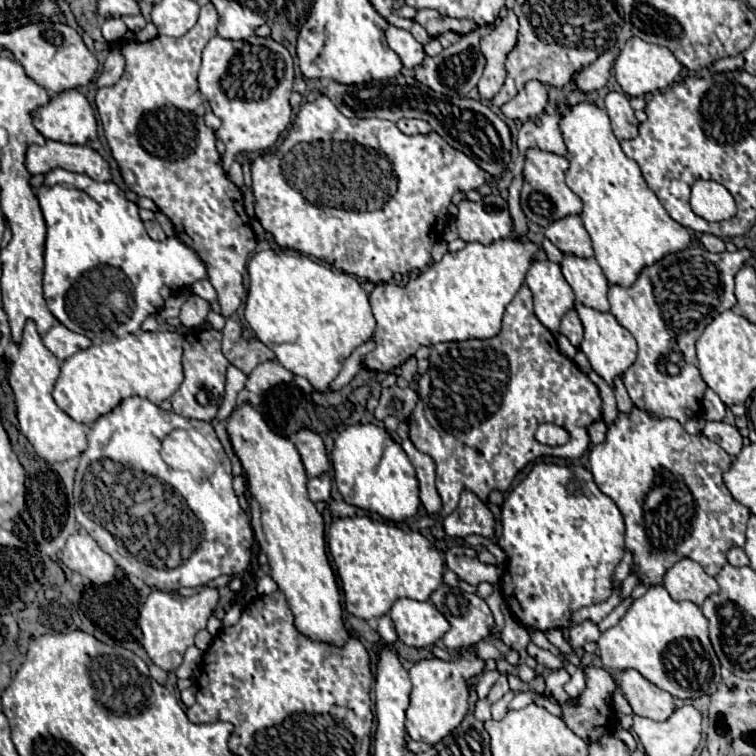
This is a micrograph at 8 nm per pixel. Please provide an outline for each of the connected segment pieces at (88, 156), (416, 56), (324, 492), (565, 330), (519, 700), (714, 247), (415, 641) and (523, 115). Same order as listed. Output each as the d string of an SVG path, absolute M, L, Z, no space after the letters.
M47 140L45 146L29 146L25 152L25 168L29 174L47 174L53 168L65 168L71 172L87 174L93 180L109 182L109 164L89 146L79 144L65 144Z
M389 26L387 32L387 44L391 46L391 50L395 50L403 62L405 68L415 68L419 66L423 60L425 60L425 50L423 50L423 44L419 44L411 32L403 30L403 28L395 28L395 26Z
M321 474L317 478L309 478L307 490L309 490L309 498L313 502L329 500L329 492L331 492L331 480L329 480L329 476L327 474Z
M567 310L565 312L565 316L561 320L561 326L559 326L559 332L563 336L567 336L569 342L575 348L581 344L581 340L583 340L583 324L581 324L581 320L579 320L579 316L577 316L575 310Z
M529 690L529 692L519 692L519 694L511 700L509 710L511 710L511 708L513 708L513 710L517 710L517 708L525 708L527 704L535 702L537 698L539 698L539 694L537 694L537 692L533 692L533 690Z
M701 234L701 244L707 248L707 250L711 250L711 252L719 252L719 250L725 250L725 242L721 240L721 238L717 238L717 236L713 236L713 234Z
M399 598L391 606L389 616L395 624L399 640L415 648L433 646L449 630L445 616L429 602Z
M531 80L513 100L501 106L501 112L505 118L511 120L529 120L539 116L545 104L547 104L547 86L537 80Z

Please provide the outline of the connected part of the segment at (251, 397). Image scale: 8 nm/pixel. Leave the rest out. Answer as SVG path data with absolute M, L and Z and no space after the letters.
M263 362L247 376L245 388L237 396L237 406L243 404L245 400L259 404L259 398L267 388L281 384L281 382L291 382L293 378L295 376L289 370L285 370L279 362Z

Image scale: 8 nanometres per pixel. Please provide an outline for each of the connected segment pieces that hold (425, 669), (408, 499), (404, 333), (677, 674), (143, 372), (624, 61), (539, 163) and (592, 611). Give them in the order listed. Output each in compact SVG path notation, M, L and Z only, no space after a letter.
M465 648L459 652L455 660L429 658L411 666L409 678L413 684L411 702L407 708L405 730L413 740L421 740L427 744L435 744L445 738L451 730L455 730L469 710L469 680L473 676L481 676L485 668L485 660L477 656L477 648Z
M375 424L347 426L335 440L331 462L335 470L335 484L347 504L377 512L381 518L391 522L403 522L417 514L421 502L415 468L401 444L397 444L385 428Z
M513 238L493 240L491 244L469 242L459 252L447 252L405 286L377 284L369 294L371 310L377 320L373 332L375 348L367 352L363 366L373 372L391 372L411 358L419 346L439 342L493 338L501 328L507 304L525 280L525 272L535 260L537 246Z
M651 586L645 596L631 604L619 624L601 634L597 644L603 668L609 672L635 668L647 680L681 700L709 696L717 688L721 674L719 660L707 636L707 626L709 622L697 604L689 600L677 602L663 586Z
M145 332L139 338L117 338L99 346L89 346L69 356L61 364L61 374L55 382L53 400L73 420L91 424L101 414L113 410L123 398L141 396L153 404L167 400L183 382L181 368L183 336L177 332Z
M629 38L625 42L613 68L615 68L615 78L627 96L643 96L643 94L661 90L661 88L673 84L681 72L681 64L667 48L643 42L639 38Z
M529 148L525 152L525 164L523 164L523 188L521 188L521 208L525 216L539 224L549 226L551 222L565 218L569 214L579 214L583 208L583 202L571 188L565 184L565 170L569 162L565 156L557 156L553 152L543 152L539 148Z
M621 584L613 590L613 594L611 594L603 604L595 604L595 606L591 606L591 608L581 608L579 612L575 612L575 614L573 614L573 624L571 624L571 626L579 624L579 622L583 622L583 620L601 622L619 602L621 602Z

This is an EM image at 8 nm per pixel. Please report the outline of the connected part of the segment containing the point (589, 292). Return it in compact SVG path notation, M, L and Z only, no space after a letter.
M563 254L561 270L563 270L565 280L573 288L577 302L601 312L609 310L609 302L607 302L609 282L603 276L603 270L599 268L593 256L579 258L573 254Z

